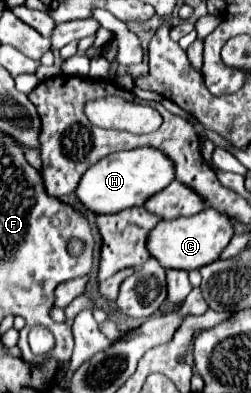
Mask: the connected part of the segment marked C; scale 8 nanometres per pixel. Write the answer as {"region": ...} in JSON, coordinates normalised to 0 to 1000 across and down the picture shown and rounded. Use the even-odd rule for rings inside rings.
{"region":[[[821,529],[781,550],[701,555],[701,560],[645,560],[590,601],[590,641],[622,656],[653,682],[709,682],[709,687],[773,687],[805,682],[876,656],[884,636],[932,601],[932,565],[916,550]]]}

